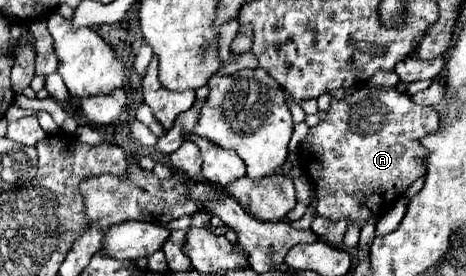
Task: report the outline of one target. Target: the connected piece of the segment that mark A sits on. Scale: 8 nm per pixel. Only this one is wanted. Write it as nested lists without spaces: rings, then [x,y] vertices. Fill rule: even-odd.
[[[363,86],[341,100],[333,98],[325,118],[317,126],[309,128],[307,136],[297,148],[299,166],[305,176],[309,174],[309,180],[315,188],[317,212],[331,220],[347,216],[351,222],[361,224],[385,214],[419,176],[425,176],[427,166],[423,164],[423,152],[427,150],[419,144],[419,140],[435,132],[435,128],[439,128],[437,110],[411,102],[411,98],[401,94],[397,88]]]

